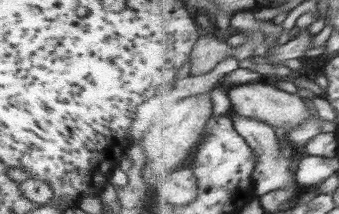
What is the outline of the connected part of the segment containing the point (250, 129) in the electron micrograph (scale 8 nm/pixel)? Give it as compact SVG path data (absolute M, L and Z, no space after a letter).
M239 113L233 117L237 131L247 139L257 153L256 193L259 197L272 191L289 187L293 183L291 162L294 158L283 156L283 145L270 123Z

